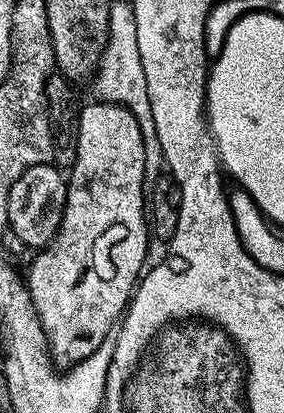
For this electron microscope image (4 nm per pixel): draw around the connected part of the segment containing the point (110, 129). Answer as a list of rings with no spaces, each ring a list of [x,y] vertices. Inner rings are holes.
[[[99,99],[93,102],[81,113],[79,110],[74,125],[76,162],[72,165],[72,177],[70,173],[67,178],[68,194],[64,204],[64,217],[56,231],[56,239],[33,256],[36,258],[28,273],[26,269],[30,299],[44,328],[51,356],[64,367],[71,367],[94,355],[94,351],[105,344],[108,332],[110,337],[114,326],[125,316],[128,303],[132,300],[145,268],[144,260],[148,257],[148,241],[150,242],[144,175],[146,151],[138,119],[134,119],[134,115],[124,105]]]

